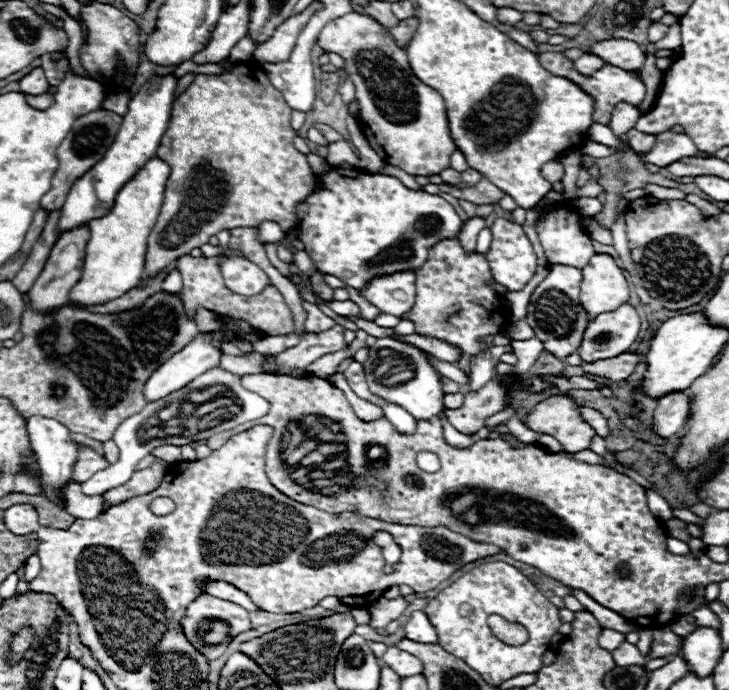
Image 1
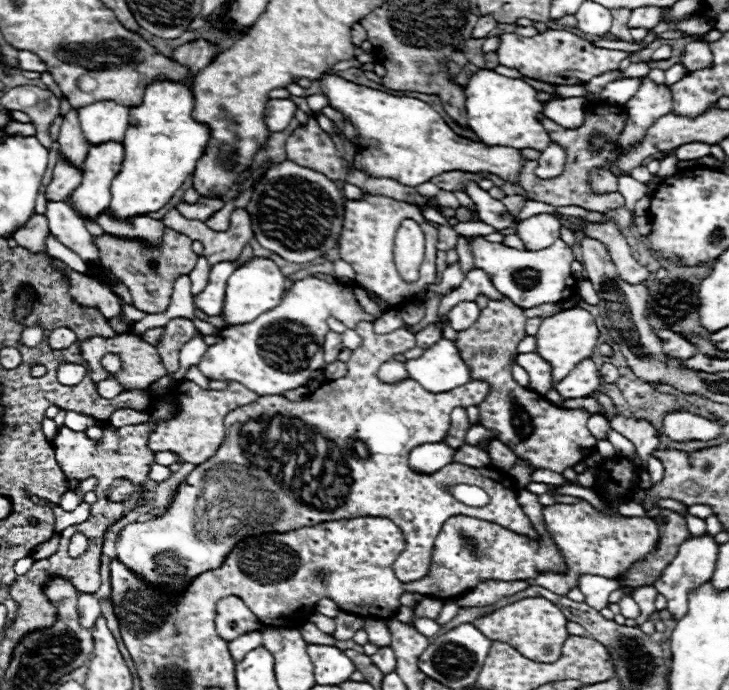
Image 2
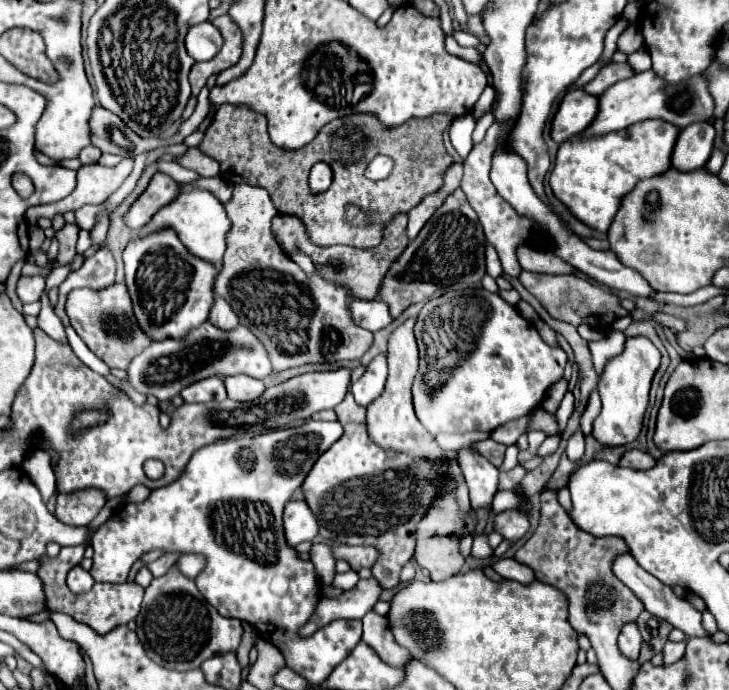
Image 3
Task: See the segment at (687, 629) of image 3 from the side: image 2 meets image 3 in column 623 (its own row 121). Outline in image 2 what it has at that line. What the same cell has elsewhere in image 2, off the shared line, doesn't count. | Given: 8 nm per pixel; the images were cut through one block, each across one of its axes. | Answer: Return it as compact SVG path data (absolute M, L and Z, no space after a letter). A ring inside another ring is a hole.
M560 98L550 100L544 104L544 116L554 120L564 128L578 128L584 120L584 106L588 104L586 98Z

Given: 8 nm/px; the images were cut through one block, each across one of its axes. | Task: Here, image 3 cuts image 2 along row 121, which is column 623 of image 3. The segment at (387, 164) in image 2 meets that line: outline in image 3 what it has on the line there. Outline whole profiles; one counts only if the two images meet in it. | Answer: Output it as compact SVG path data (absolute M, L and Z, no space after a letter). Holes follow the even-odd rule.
M632 336L626 340L624 352L610 358L600 374L598 394L602 398L602 412L594 420L592 436L606 446L620 446L634 442L640 434L644 412L648 408L648 392L662 360L660 350L644 336Z

